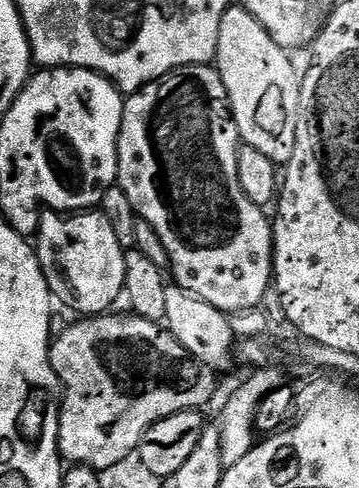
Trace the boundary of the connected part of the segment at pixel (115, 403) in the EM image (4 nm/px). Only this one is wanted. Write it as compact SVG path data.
M100 314L90 318L76 319L76 324L71 324L63 333L54 337L51 345L51 365L53 370L59 376L61 385L61 403L59 405L59 455L68 465L82 466L84 468L93 468L102 470L109 466L117 466L125 458L136 455L141 438L149 426L161 422L161 418L169 418L178 412L189 412L202 409L202 404L207 404L211 400L211 395L215 392L216 373L209 367L202 364L196 356L190 356L177 342L173 333L167 331L163 324L154 324L145 318L134 314L127 316L115 316L116 314Z

